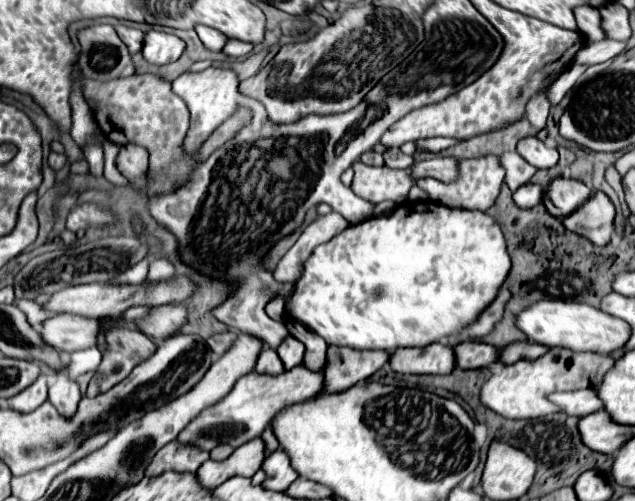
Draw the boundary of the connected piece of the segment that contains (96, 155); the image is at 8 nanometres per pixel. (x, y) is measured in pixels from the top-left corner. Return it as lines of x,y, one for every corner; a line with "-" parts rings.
92,144
88,148
84,148
84,156
88,160
88,166
90,166
90,174
92,176
102,176
102,170
104,170
104,152
98,144

